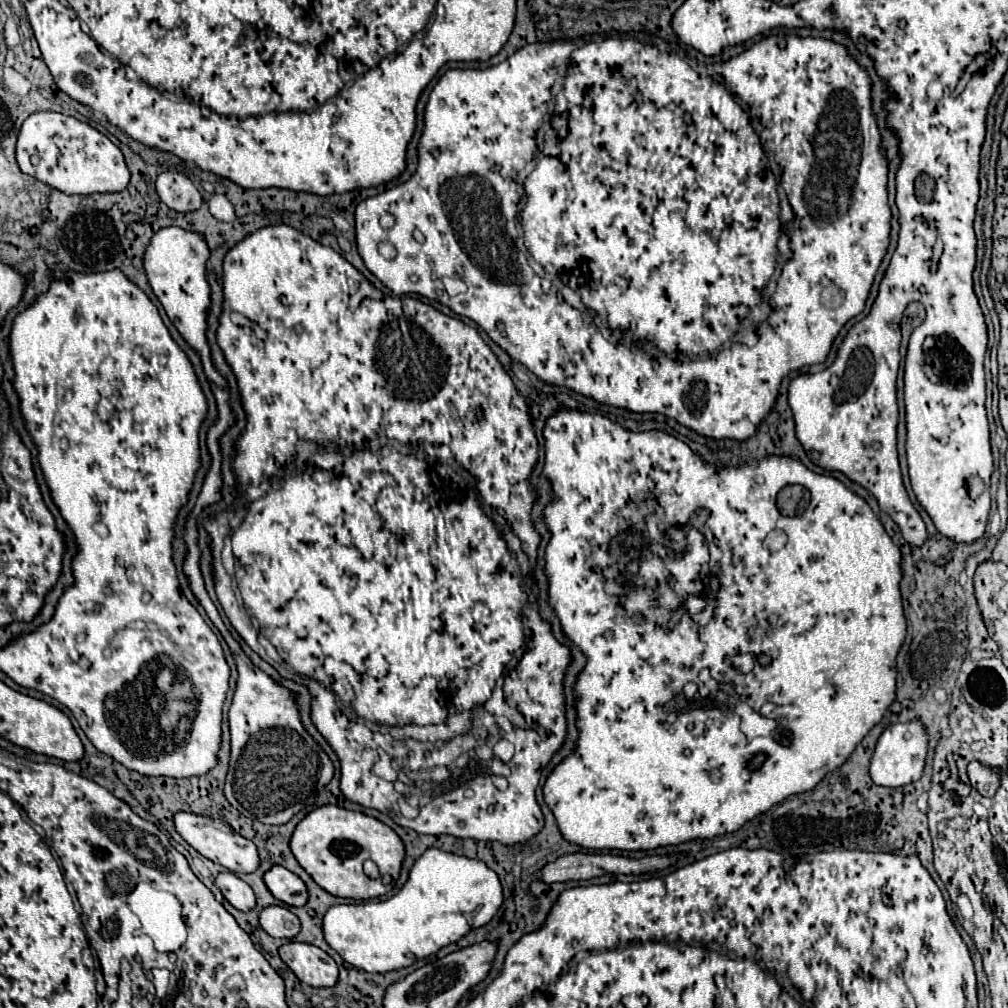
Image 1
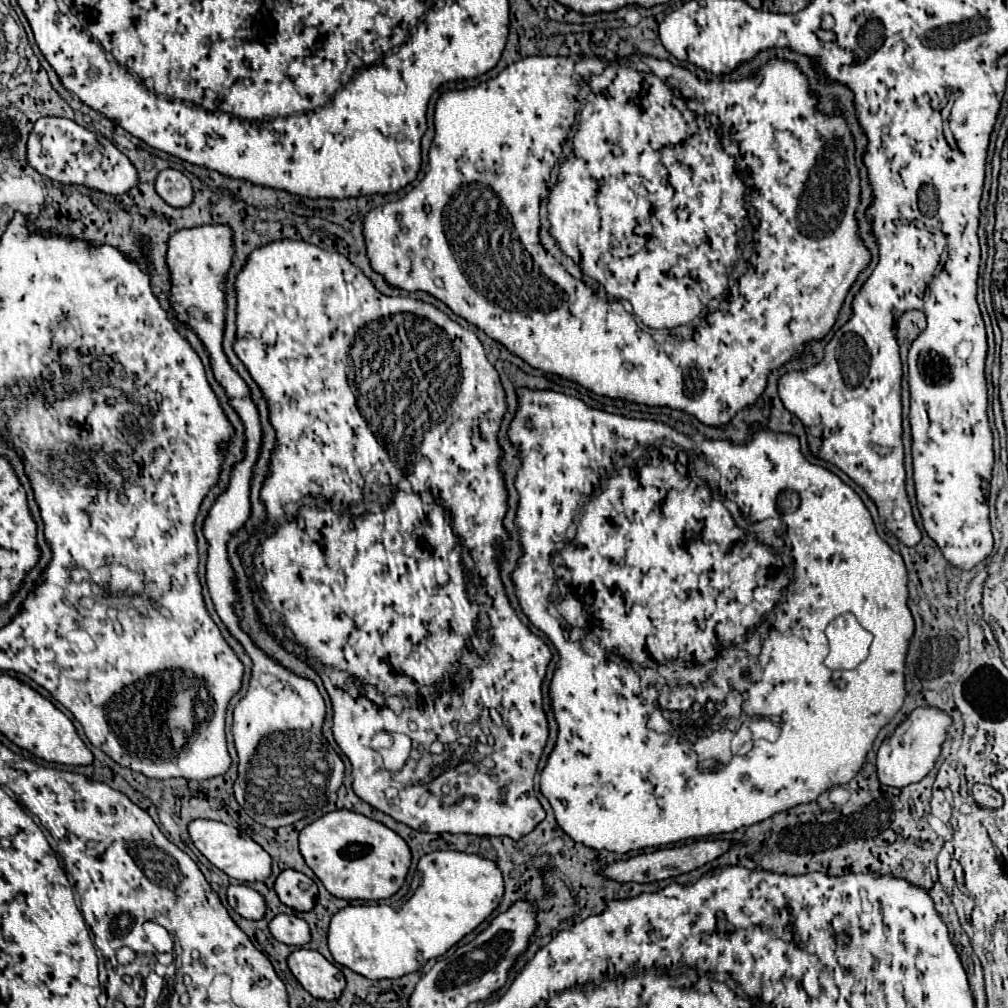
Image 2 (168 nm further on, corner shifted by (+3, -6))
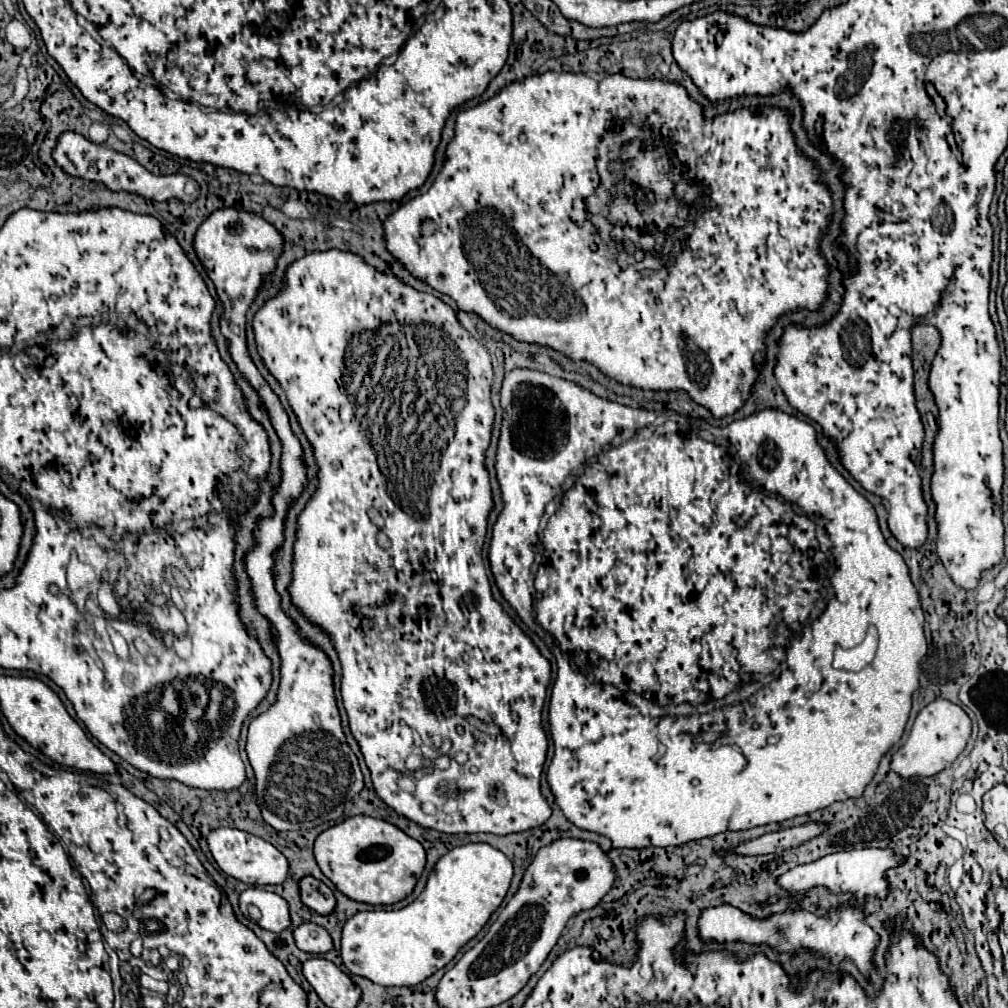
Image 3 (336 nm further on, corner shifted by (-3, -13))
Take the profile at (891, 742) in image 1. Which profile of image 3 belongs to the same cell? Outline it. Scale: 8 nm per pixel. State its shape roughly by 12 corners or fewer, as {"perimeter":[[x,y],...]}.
{"perimeter":[[928,703],[892,757],[900,777],[936,775],[966,747],[972,721]]}

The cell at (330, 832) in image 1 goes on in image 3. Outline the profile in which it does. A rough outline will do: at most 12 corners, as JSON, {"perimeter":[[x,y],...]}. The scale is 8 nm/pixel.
{"perimeter":[[368,815],[320,833],[322,873],[350,899],[392,905],[424,847]]}

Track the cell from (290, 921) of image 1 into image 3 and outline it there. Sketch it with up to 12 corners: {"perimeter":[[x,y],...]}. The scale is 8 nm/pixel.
{"perimeter":[[316,923],[294,929],[298,949],[324,955],[334,949],[328,931]]}

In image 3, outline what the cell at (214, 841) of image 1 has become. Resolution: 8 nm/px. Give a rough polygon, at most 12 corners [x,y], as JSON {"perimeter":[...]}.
{"perimeter":[[232,827],[208,847],[226,875],[276,885],[288,859],[268,841]]}

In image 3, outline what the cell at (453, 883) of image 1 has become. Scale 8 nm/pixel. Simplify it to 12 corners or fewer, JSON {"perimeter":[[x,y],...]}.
{"perimeter":[[438,859],[422,897],[362,911],[342,961],[382,987],[446,967],[500,907],[510,859]]}

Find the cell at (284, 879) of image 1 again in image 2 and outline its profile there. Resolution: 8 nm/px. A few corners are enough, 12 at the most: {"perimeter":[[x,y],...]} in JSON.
{"perimeter":[[296,870],[274,884],[280,902],[296,912],[312,910],[316,884]]}

